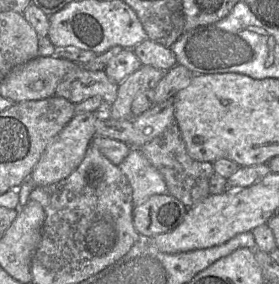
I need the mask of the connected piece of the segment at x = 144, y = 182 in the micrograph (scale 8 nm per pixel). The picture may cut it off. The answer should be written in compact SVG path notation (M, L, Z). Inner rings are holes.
M131 148L129 154L118 167L132 188L134 207L142 204L152 195L168 193L162 176L139 148Z

